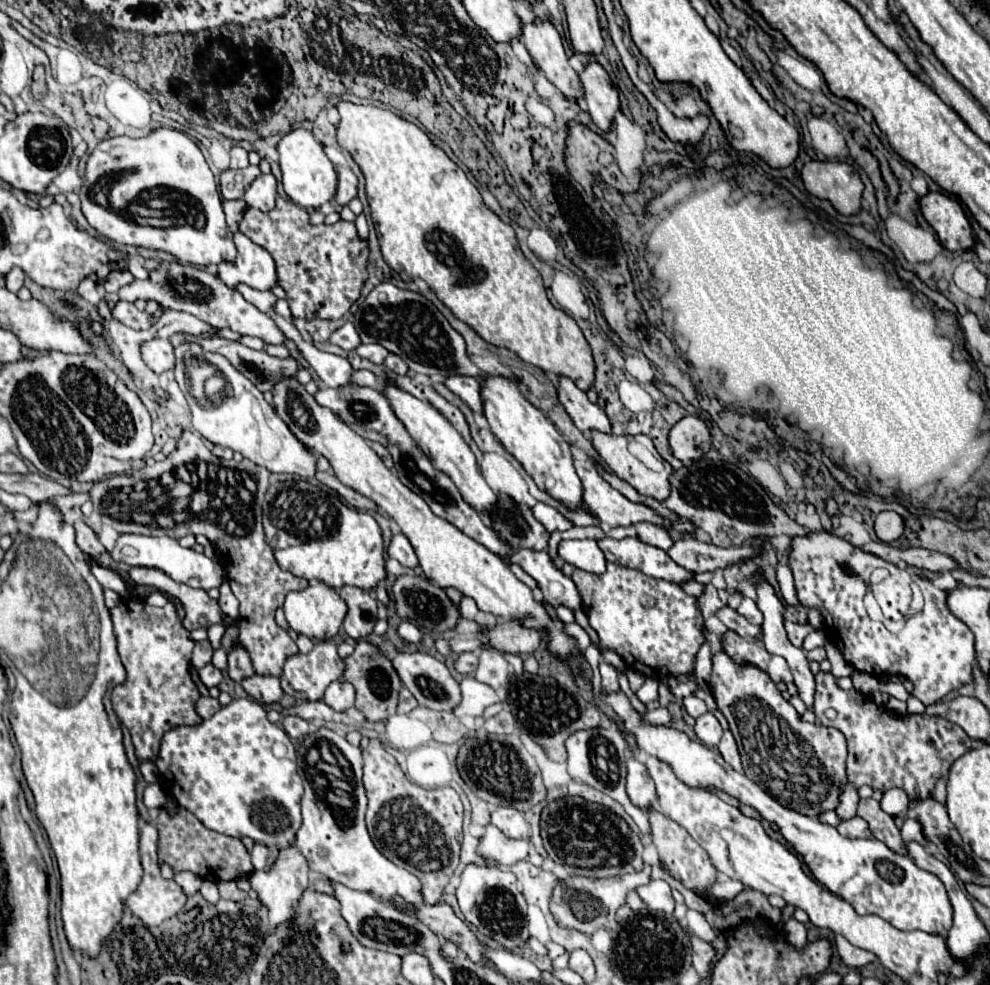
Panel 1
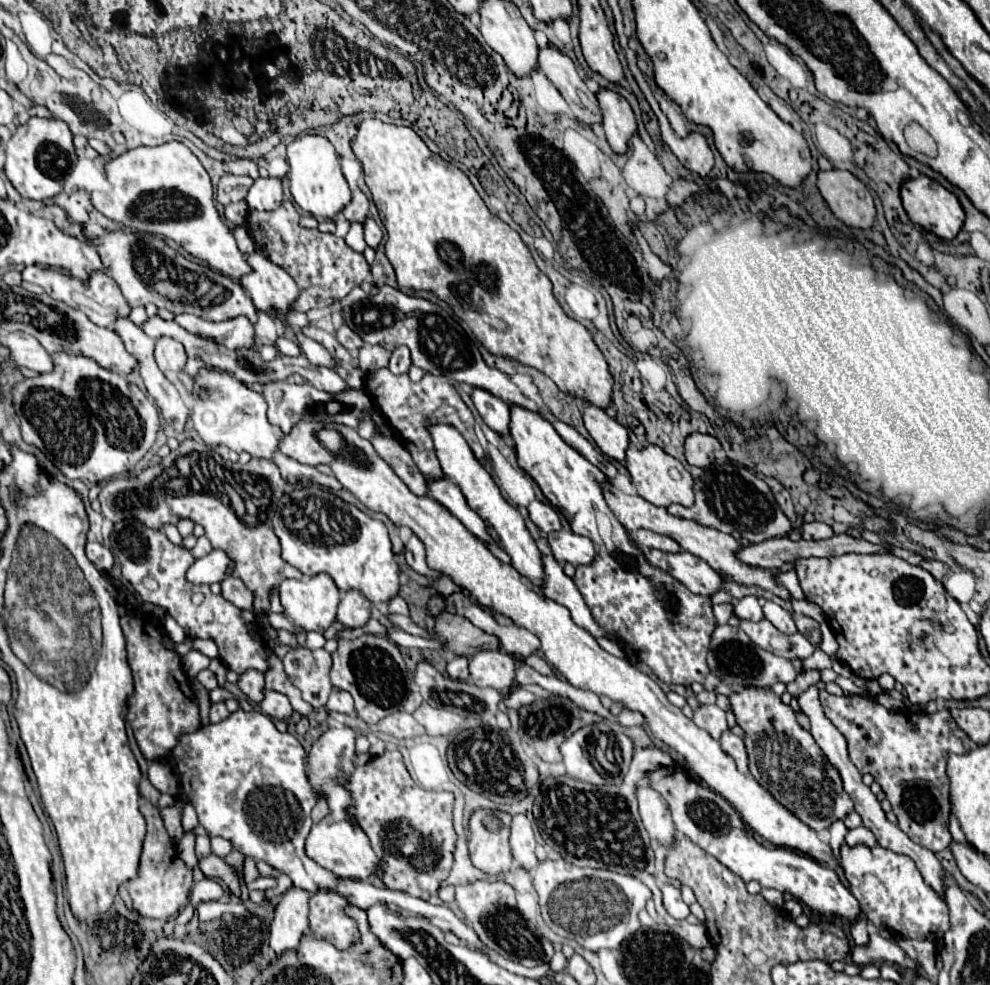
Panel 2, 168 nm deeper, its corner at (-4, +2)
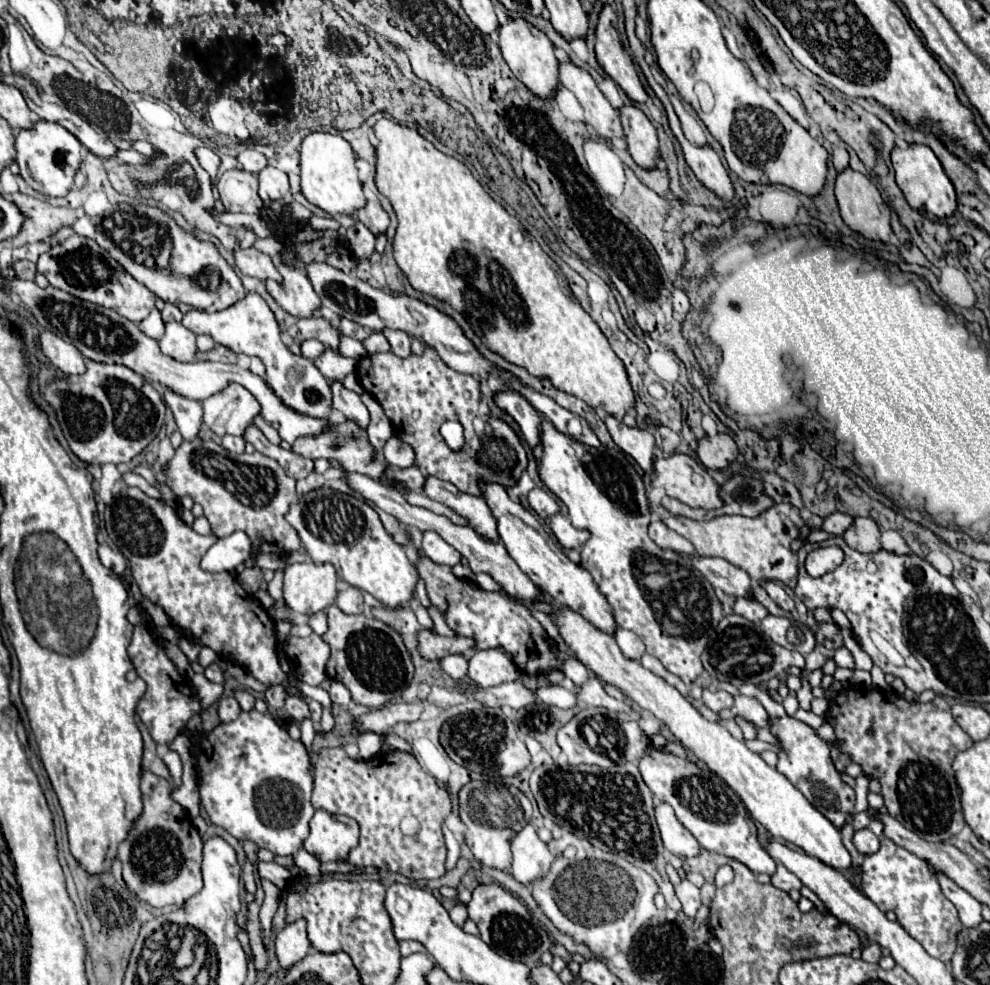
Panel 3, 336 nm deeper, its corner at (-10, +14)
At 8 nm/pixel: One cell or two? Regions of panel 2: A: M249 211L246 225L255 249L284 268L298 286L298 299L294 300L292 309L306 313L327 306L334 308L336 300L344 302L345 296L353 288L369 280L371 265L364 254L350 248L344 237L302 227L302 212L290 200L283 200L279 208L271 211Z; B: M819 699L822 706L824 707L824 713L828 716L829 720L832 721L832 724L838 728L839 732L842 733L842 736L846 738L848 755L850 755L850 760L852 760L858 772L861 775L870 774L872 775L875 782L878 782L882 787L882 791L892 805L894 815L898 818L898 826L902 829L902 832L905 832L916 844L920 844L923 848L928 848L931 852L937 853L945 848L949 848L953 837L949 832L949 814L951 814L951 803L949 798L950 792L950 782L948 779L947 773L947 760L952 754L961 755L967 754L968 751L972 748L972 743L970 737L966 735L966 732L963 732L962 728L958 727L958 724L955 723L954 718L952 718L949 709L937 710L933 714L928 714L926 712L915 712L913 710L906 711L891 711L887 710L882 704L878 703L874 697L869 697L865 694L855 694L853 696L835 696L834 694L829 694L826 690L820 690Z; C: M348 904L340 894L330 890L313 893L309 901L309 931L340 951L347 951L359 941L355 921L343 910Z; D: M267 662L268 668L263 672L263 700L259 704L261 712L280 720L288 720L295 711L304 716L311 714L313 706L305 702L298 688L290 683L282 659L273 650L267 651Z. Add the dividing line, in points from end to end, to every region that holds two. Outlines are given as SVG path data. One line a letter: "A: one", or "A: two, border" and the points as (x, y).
A: one
B: one
C: one
D: two, border (265, 688), (281, 691), (295, 710)

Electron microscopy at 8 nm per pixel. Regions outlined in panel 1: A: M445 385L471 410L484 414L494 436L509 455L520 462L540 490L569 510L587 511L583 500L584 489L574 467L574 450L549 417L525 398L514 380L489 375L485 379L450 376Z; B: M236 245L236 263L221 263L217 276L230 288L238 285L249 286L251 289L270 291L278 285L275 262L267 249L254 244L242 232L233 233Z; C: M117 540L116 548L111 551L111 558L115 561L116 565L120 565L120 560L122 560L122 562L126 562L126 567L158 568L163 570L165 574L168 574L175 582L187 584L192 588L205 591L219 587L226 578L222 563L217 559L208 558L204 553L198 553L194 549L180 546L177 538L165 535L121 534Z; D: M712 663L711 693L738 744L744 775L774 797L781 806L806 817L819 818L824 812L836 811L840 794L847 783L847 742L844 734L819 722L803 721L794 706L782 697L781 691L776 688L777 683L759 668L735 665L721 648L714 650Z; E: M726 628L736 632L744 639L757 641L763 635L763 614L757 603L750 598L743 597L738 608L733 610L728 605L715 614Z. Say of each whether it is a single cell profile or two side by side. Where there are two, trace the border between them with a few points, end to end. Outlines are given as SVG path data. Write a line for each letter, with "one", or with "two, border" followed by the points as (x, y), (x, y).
A: two, border (481, 379), (480, 396), (483, 413)
B: one
C: one
D: one
E: two, border (735, 611), (751, 623), (760, 626)

